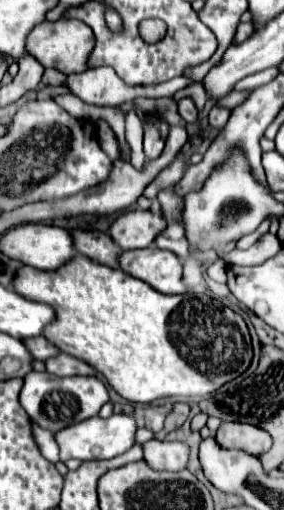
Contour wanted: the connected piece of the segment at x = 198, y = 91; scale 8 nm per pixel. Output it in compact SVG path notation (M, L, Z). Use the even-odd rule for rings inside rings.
M190 84L190 86L178 91L174 96L174 101L178 101L182 98L190 97L193 99L197 109L204 108L207 101L207 93L201 84Z

